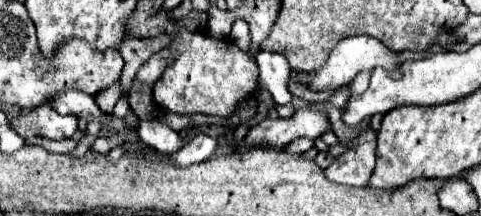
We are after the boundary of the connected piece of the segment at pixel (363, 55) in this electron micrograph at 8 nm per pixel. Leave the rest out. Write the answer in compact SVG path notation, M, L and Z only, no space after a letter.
M365 35L349 37L349 39L343 39L341 43L337 43L337 47L333 47L333 51L329 51L329 59L323 63L323 67L317 69L313 73L313 77L309 81L305 81L303 85L311 91L331 91L339 85L351 83L359 71L365 71L365 69L373 71L375 67L383 67L383 69L395 73L397 65L399 65L399 55L389 49L385 51L385 47L377 39L365 37Z

